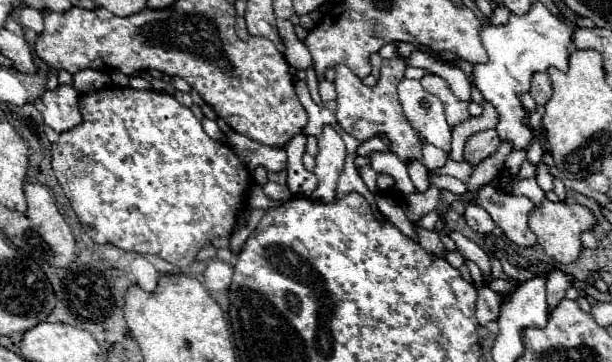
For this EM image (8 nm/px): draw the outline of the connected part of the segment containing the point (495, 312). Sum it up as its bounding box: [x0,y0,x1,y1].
[476,285,502,327]

